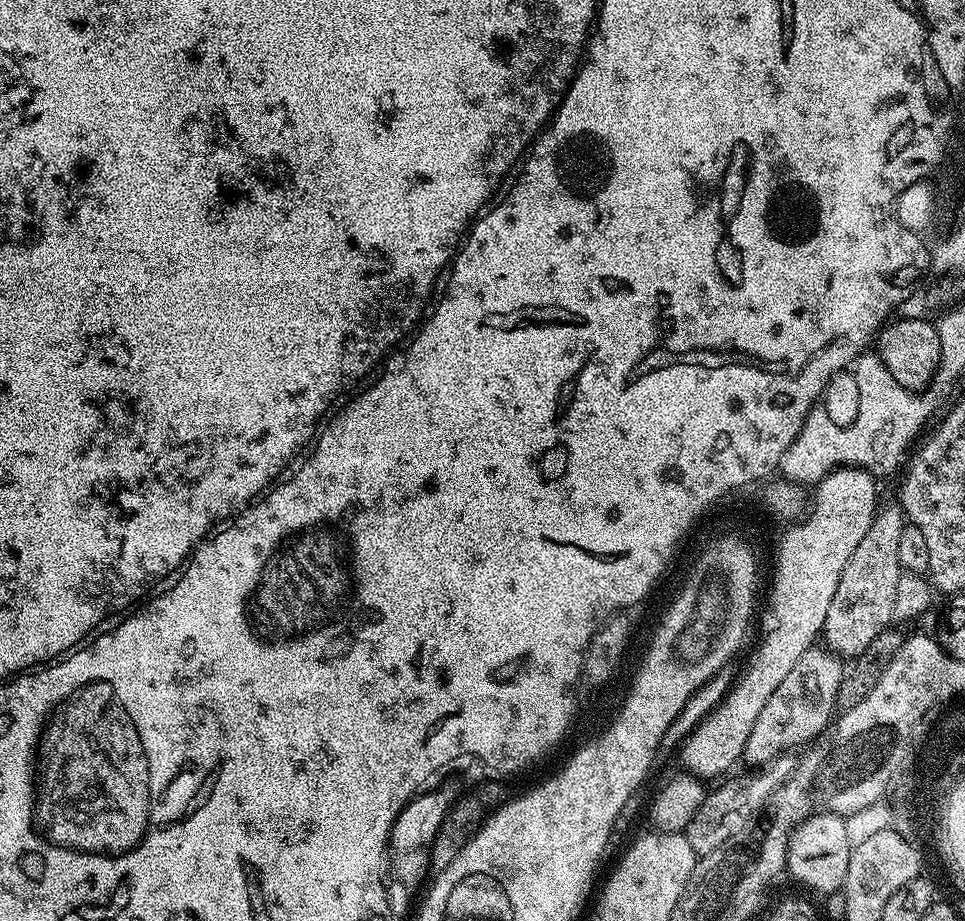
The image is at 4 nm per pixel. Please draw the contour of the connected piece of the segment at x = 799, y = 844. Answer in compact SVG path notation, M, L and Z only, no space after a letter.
M820 813L804 820L788 840L787 875L816 892L839 893L844 886L846 866L850 866L853 843L846 834L845 819L832 813Z

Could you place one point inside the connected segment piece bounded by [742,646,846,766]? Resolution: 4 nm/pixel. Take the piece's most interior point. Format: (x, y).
(801, 709)

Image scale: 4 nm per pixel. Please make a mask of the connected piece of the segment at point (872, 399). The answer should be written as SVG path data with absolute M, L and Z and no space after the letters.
M861 353L852 368L859 387L860 409L856 420L860 420L866 414L880 416L880 476L888 476L899 464L910 442L917 439L916 434L921 430L926 419L933 417L937 410L932 407L930 399L920 399L898 386L898 382L882 362L879 353L870 353Z

